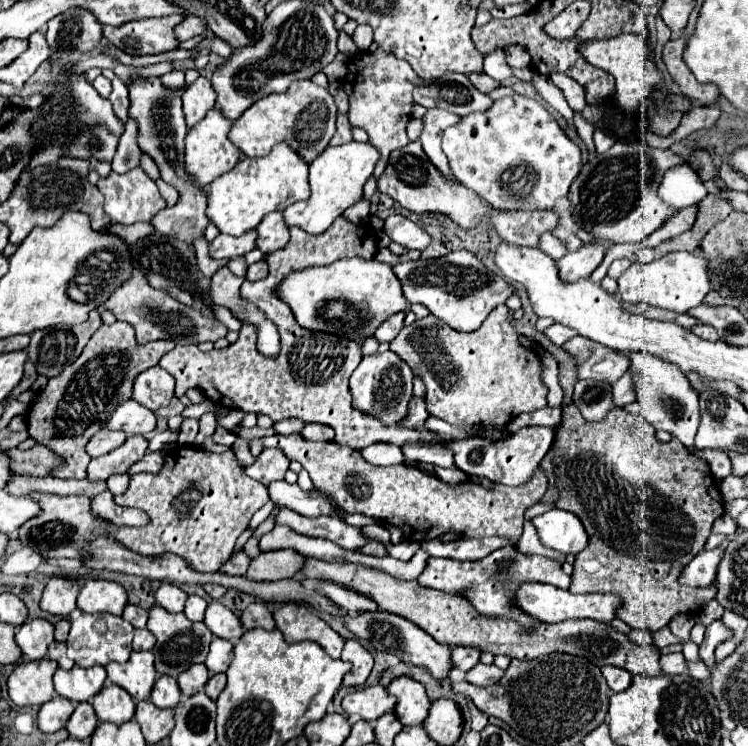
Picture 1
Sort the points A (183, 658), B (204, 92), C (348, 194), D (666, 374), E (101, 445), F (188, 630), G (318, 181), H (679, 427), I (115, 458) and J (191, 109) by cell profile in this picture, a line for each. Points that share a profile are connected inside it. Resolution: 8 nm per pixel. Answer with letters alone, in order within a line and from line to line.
A F
B J
C G
D H
E
I

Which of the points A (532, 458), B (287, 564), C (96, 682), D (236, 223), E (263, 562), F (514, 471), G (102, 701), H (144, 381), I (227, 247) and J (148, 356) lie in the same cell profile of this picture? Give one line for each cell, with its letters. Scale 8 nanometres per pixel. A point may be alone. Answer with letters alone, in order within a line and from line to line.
A F
B E
C
D
G
H
I
J

